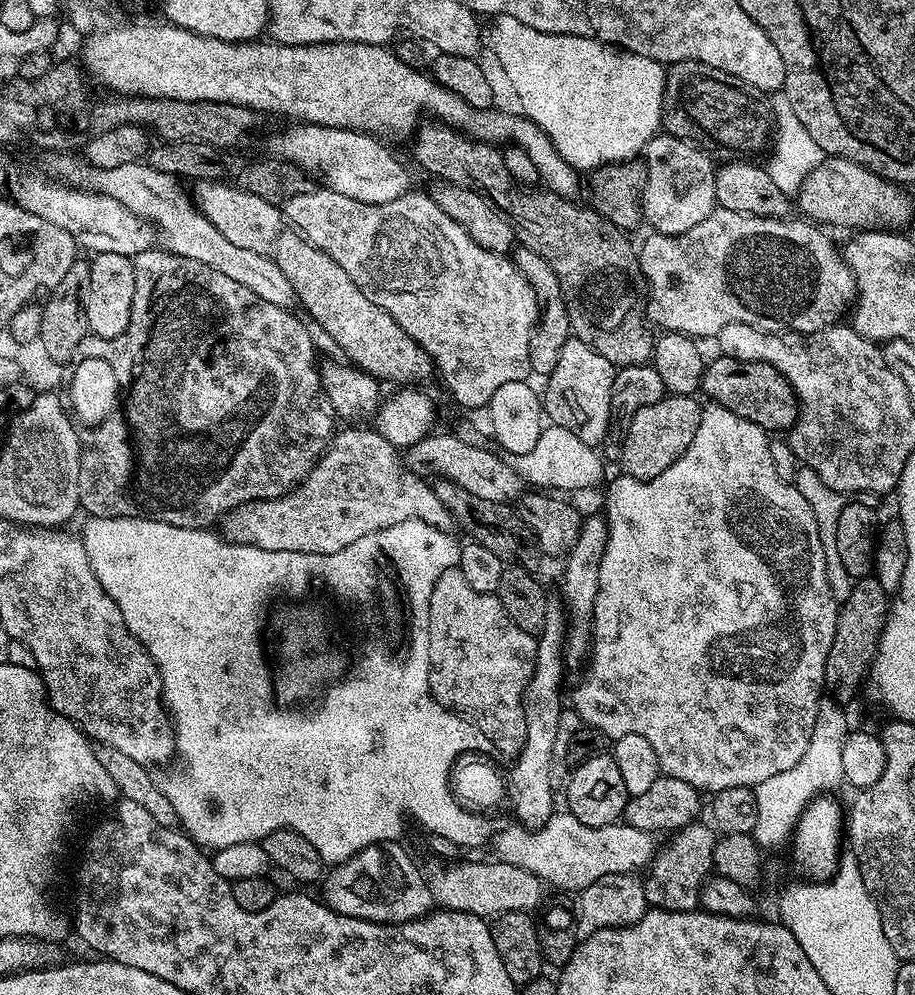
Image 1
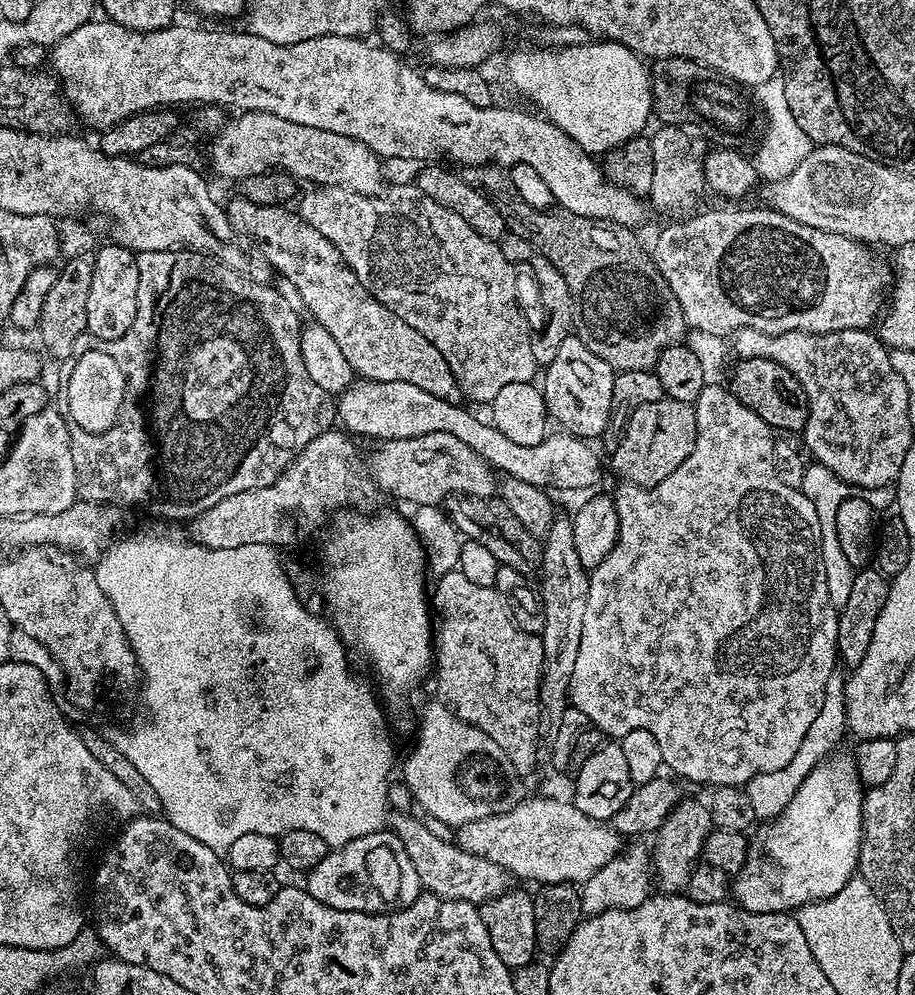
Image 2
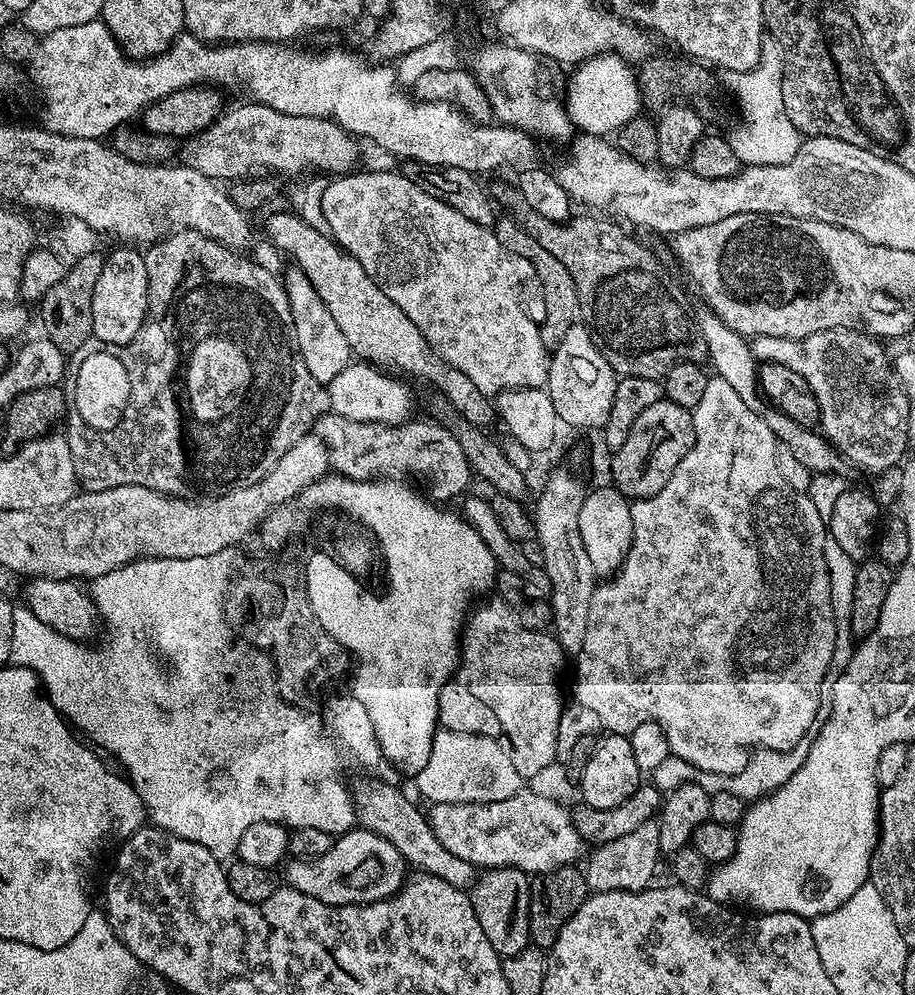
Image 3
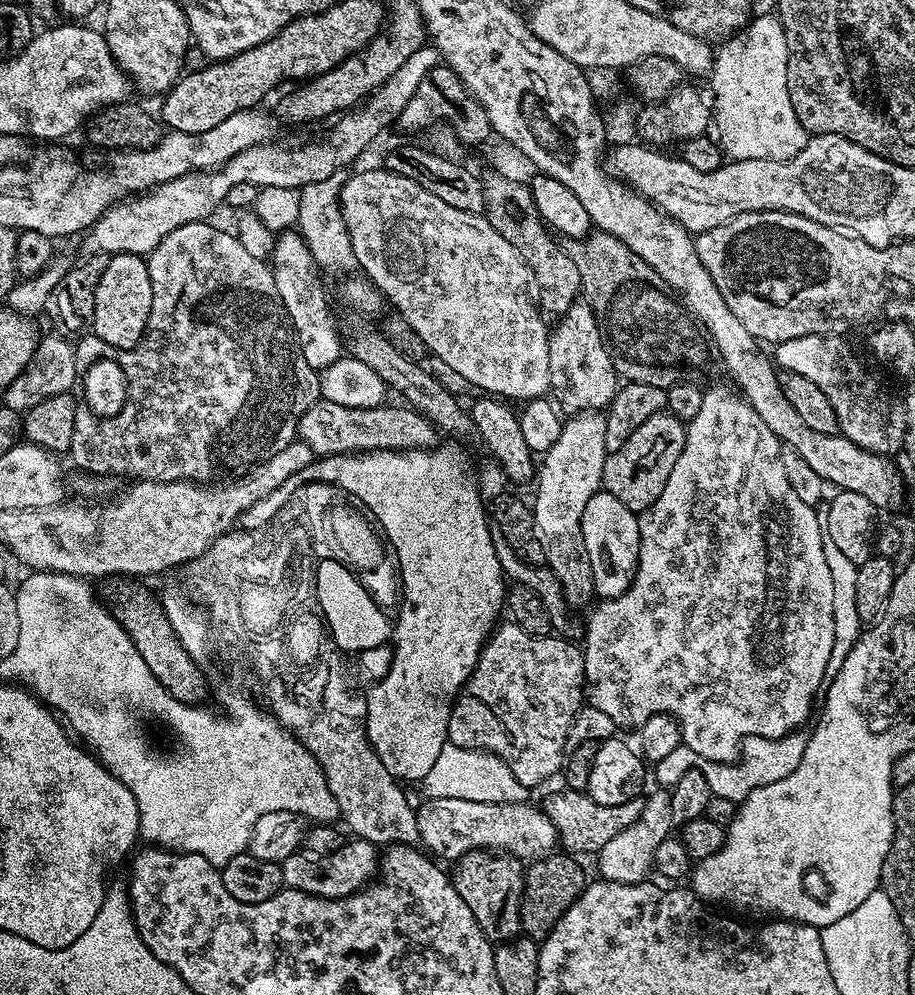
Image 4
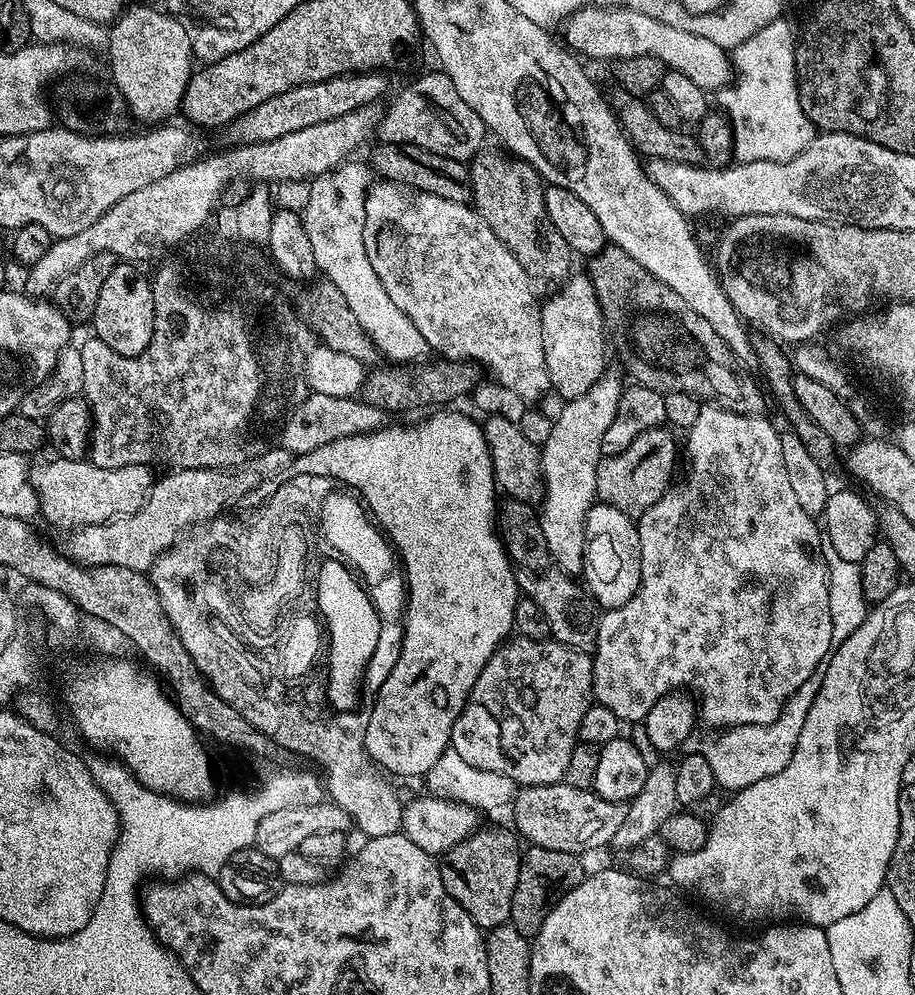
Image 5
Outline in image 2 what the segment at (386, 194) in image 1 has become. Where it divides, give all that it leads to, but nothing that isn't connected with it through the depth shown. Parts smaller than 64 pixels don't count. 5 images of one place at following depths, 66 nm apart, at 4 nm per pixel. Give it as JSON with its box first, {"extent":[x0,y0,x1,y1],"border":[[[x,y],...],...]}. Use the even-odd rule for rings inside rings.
{"extent":[206,112,385,196],"border":[[[240,112],[227,121],[219,132],[211,137],[212,149],[207,149],[206,156],[212,160],[212,168],[220,176],[239,182],[254,174],[262,174],[279,170],[289,172],[297,181],[309,180],[312,186],[338,186],[350,188],[364,196],[374,196],[381,191],[385,183],[384,172],[380,169],[381,157],[377,156],[370,146],[358,142],[354,138],[346,138],[346,134],[333,134],[330,130],[318,130],[318,126],[298,126],[298,122],[286,122],[286,118],[278,118],[278,114],[265,112]]]}

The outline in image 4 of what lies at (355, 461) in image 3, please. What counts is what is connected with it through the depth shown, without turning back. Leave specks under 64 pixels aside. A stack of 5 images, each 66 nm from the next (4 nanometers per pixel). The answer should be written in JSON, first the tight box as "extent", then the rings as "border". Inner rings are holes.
{"extent":[298,399,438,457],"border":[[[319,399],[306,414],[302,414],[298,429],[299,439],[310,446],[313,457],[346,456],[354,452],[395,452],[406,448],[431,449],[437,443],[438,429],[424,415],[413,408],[355,408],[338,406],[338,402]]]}

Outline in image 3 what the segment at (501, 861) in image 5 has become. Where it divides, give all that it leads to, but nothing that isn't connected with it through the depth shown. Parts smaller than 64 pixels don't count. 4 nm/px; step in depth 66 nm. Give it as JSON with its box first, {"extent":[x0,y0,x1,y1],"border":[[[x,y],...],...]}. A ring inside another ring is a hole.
{"extent":[470,868,532,958],"border":[[[490,868],[477,875],[470,888],[474,914],[490,938],[490,946],[502,958],[518,954],[530,947],[530,914],[532,913],[532,884],[529,873],[520,868]]]}

